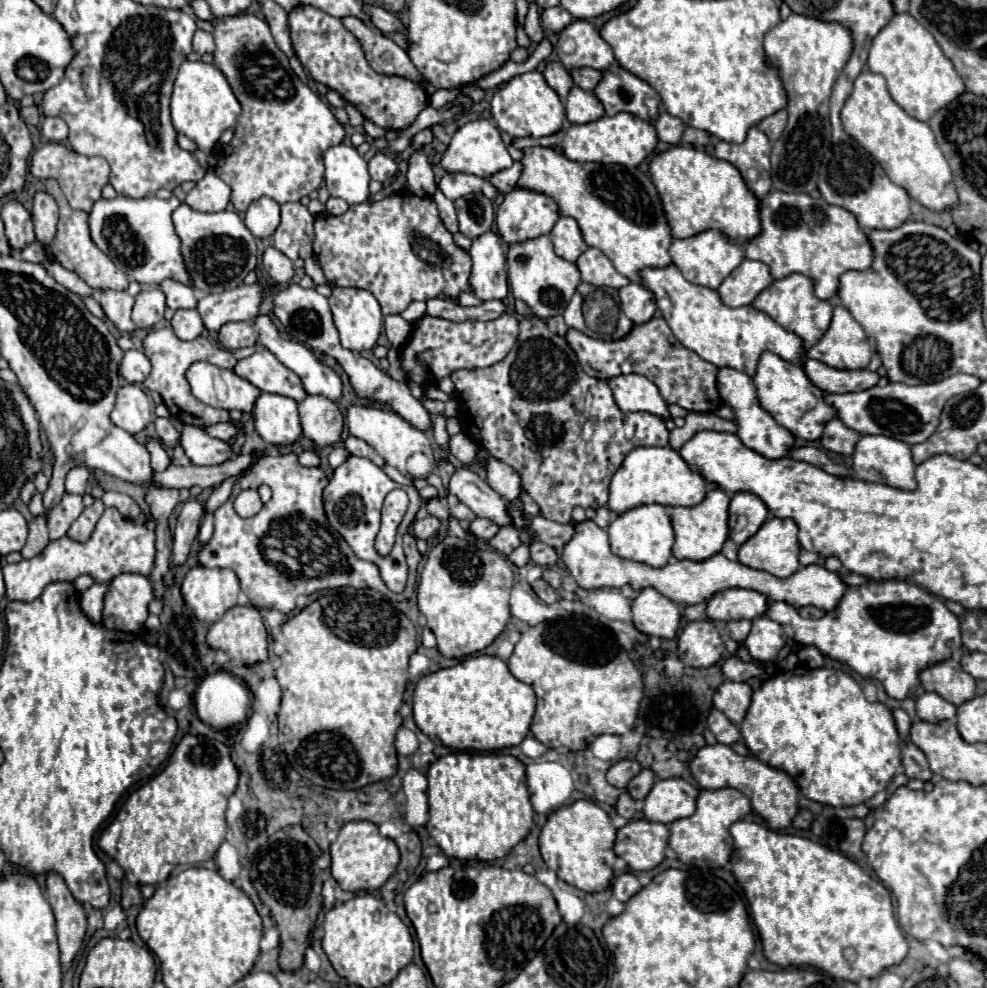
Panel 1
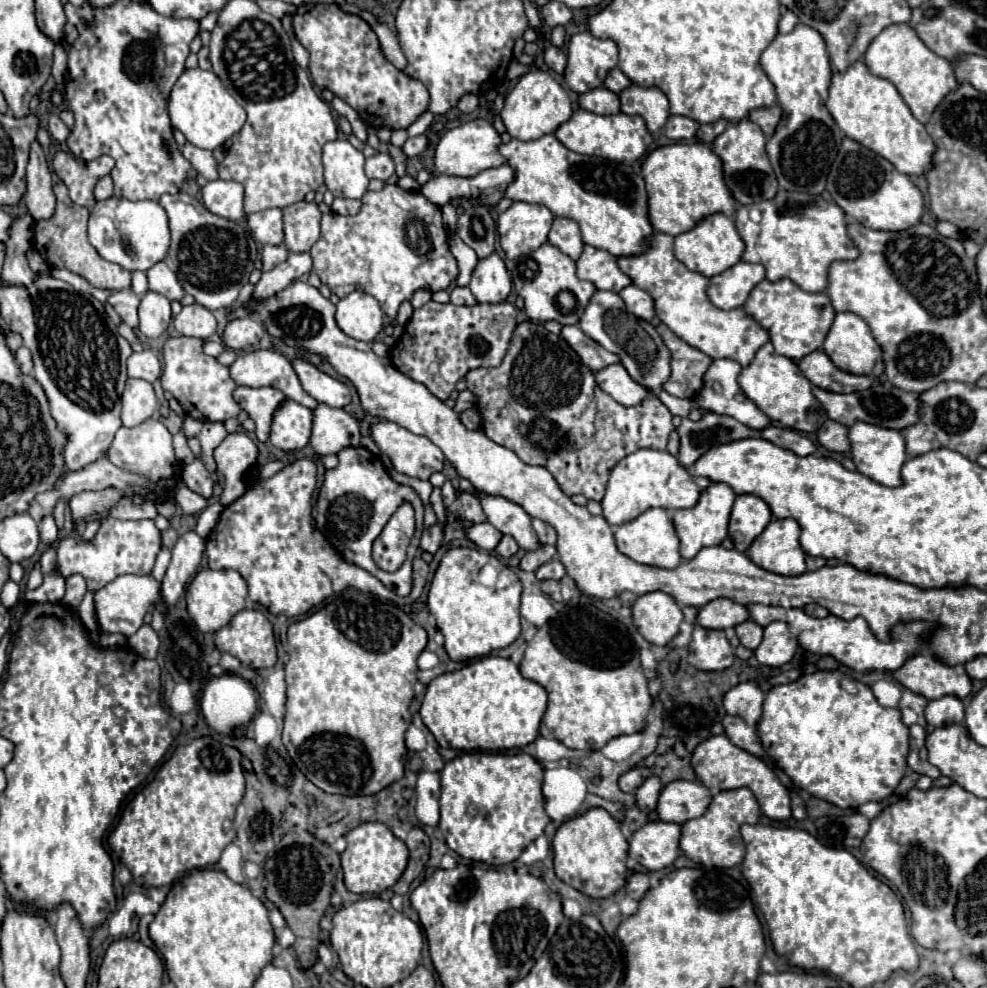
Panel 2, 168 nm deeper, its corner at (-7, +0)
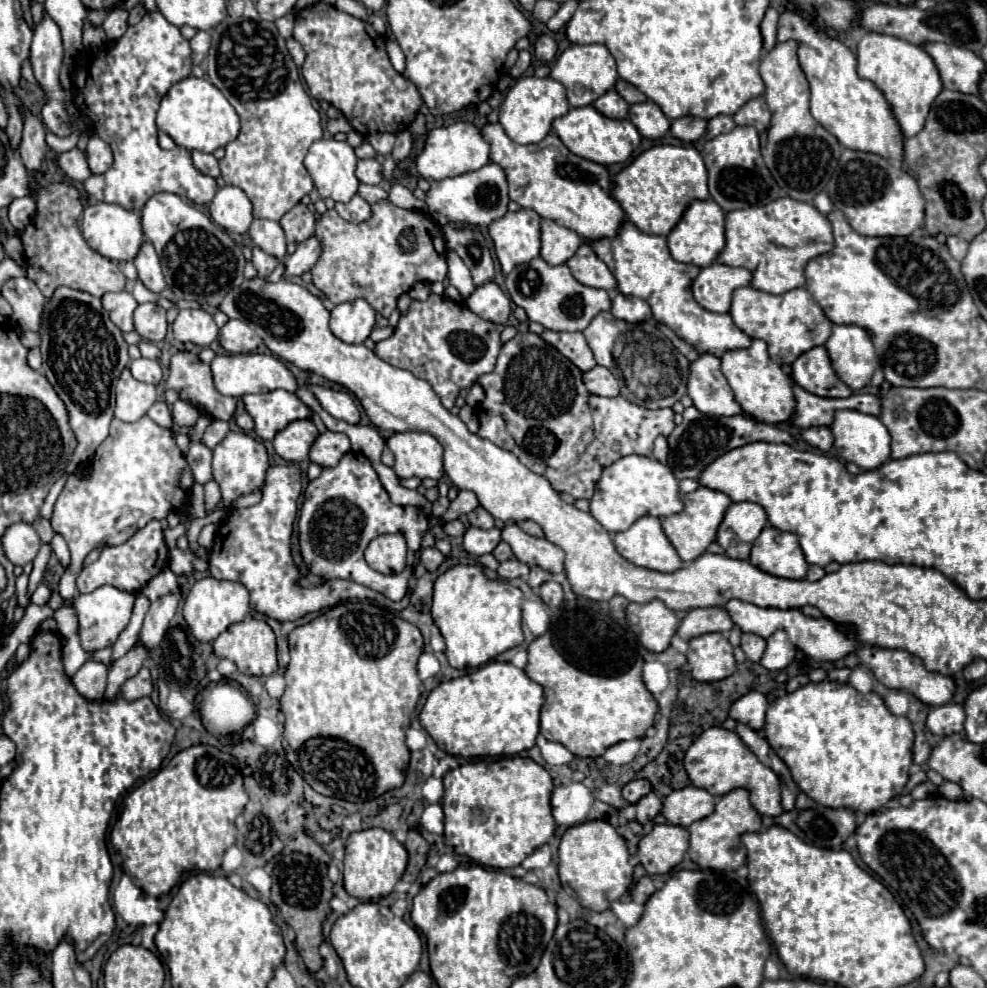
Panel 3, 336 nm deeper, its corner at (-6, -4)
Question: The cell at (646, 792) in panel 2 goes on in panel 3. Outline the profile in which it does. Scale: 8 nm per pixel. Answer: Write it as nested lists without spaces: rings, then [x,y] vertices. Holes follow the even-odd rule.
[[[654,791],[648,793],[648,795],[644,795],[644,797],[636,803],[636,809],[638,809],[636,821],[638,821],[640,825],[652,821],[652,819],[660,813],[660,807],[662,807],[662,801],[660,801],[660,797],[658,797]]]

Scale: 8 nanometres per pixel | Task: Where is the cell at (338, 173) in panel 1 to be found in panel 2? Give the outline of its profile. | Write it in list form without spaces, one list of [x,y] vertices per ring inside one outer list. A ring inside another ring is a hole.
[[[347,139],[331,141],[323,147],[325,185],[335,197],[361,199],[369,187],[363,171],[365,157]]]

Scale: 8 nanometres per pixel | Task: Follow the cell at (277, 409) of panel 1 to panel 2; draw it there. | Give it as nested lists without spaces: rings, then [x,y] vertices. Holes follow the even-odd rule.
[[[285,399],[273,415],[269,441],[283,451],[303,449],[311,437],[311,421],[313,421],[311,409],[291,399]]]

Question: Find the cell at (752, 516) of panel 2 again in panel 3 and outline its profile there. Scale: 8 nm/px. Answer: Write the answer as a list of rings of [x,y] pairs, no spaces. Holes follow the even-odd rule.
[[[732,503],[718,527],[716,541],[730,559],[748,559],[754,539],[766,527],[768,517],[756,503]]]

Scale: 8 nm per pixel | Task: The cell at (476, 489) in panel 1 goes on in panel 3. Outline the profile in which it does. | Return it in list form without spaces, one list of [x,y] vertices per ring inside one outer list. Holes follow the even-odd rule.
[[[516,523],[502,529],[502,539],[512,547],[516,559],[528,567],[542,567],[552,575],[564,571],[564,551],[546,539],[524,533]]]

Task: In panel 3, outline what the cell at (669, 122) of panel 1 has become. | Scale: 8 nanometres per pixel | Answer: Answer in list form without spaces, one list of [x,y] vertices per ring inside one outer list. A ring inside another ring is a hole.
[[[680,117],[680,119],[674,119],[672,121],[672,127],[670,127],[670,133],[684,141],[684,143],[696,143],[704,137],[706,133],[706,119],[698,119],[698,117]]]

